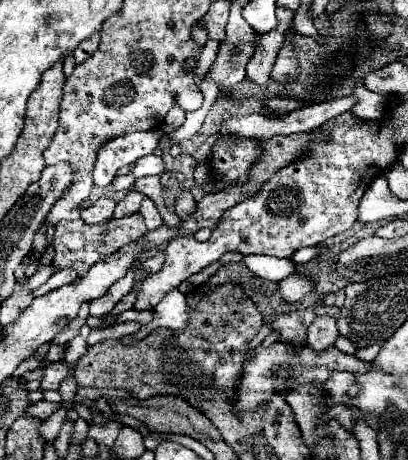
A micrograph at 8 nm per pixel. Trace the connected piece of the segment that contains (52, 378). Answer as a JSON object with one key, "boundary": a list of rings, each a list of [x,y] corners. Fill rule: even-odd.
{"boundary":[[[45,366],[45,376],[43,376],[43,384],[41,388],[43,390],[59,390],[61,382],[69,376],[71,372],[71,366]]]}

